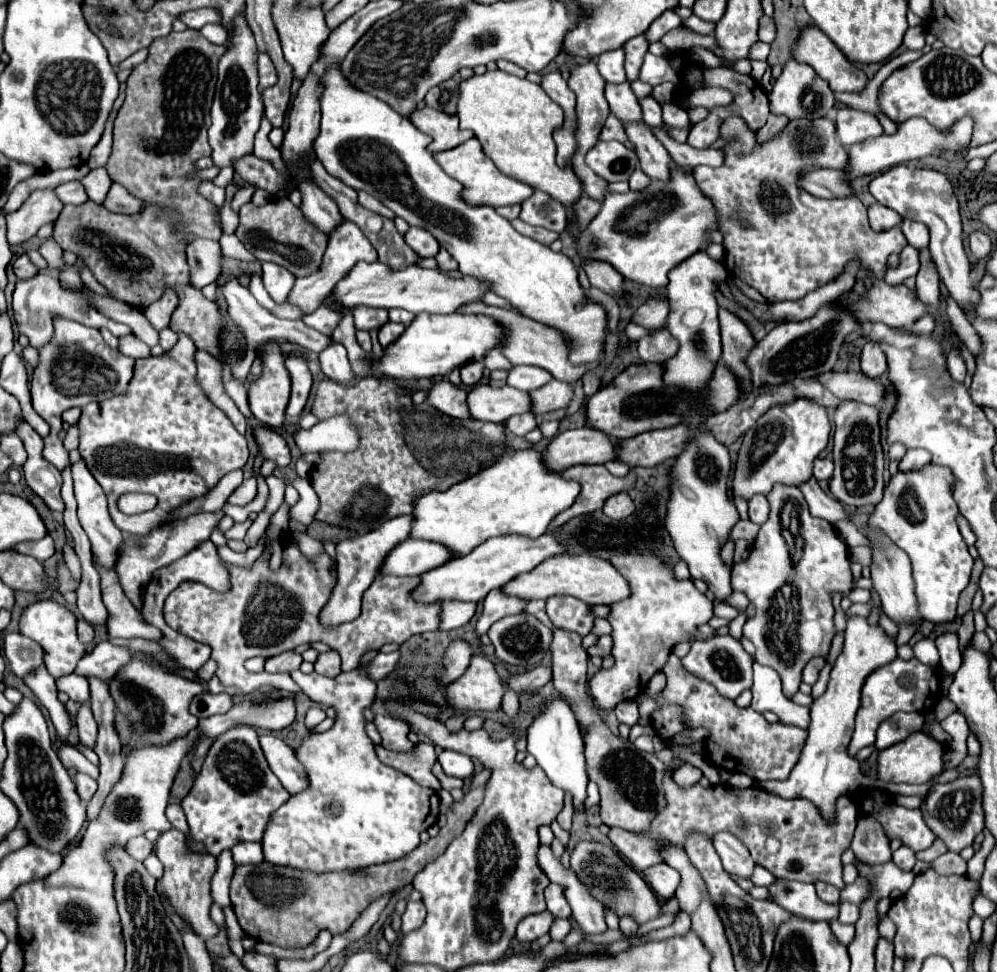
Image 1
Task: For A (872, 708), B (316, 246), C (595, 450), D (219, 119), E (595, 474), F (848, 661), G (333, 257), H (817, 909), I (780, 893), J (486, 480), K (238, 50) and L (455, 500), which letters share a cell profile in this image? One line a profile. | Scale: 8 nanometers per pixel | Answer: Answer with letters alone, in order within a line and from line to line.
A
B
C
D K
E
F
G
H I
J L

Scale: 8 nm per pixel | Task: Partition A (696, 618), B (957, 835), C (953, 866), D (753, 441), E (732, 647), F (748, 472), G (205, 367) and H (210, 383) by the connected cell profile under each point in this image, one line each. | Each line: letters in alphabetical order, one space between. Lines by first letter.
A
B
C
D F
E
G H

